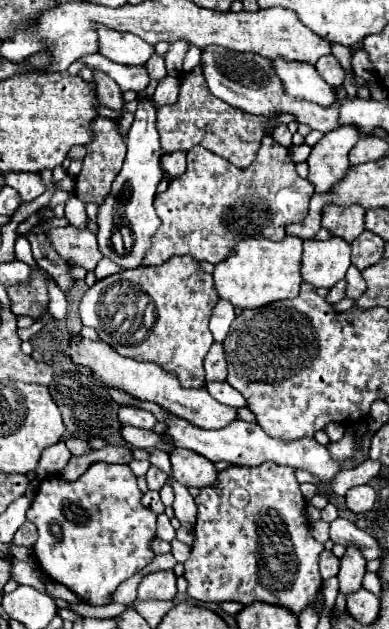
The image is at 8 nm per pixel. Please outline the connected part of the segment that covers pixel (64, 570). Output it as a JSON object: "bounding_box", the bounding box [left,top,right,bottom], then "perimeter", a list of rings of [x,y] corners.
{"bounding_box":[28,463,156,605],"perimeter":[[[94,463],[76,481],[68,483],[60,477],[48,477],[40,483],[32,507],[28,509],[28,521],[38,529],[38,541],[32,547],[34,559],[38,561],[44,575],[56,583],[66,585],[76,593],[82,603],[88,605],[108,605],[116,587],[142,571],[156,557],[152,551],[152,539],[156,537],[156,513],[148,511],[142,503],[142,491],[136,485],[136,477],[128,465]]]}

